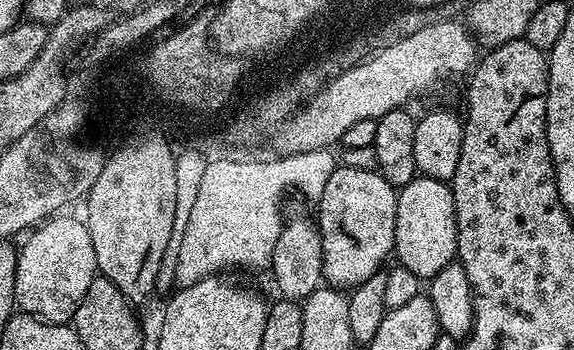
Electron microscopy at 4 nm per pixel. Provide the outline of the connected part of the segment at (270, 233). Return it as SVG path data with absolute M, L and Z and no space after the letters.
M330 149L278 156L271 160L210 159L183 233L175 284L183 289L214 275L220 266L243 264L268 269L283 227L281 202L287 190L295 190L317 202L339 165Z

